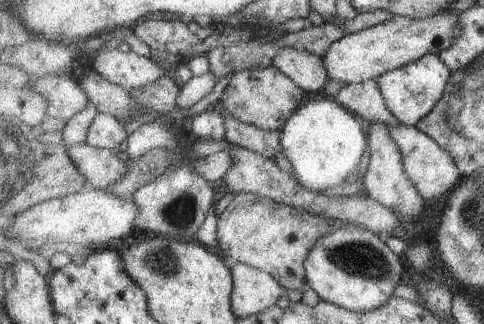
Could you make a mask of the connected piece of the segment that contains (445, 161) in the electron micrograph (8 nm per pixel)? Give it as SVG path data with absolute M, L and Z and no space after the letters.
M401 124L400 127L390 128L392 138L403 151L406 175L424 199L438 198L442 201L441 196L450 191L454 192L460 186L463 177L460 175L454 158L433 137L421 132L417 126Z

